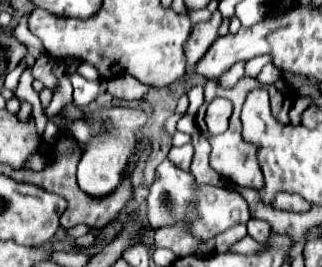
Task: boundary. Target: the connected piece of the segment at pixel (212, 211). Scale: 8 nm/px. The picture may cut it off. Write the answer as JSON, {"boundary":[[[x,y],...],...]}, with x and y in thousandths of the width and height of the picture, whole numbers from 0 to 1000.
{"boundary":[[[512,596],[494,625],[488,625],[488,655],[475,693],[463,700],[463,738],[457,738],[457,828],[475,858],[512,850],[512,843],[537,843],[537,835],[568,835],[575,820],[587,820],[593,805],[612,805],[606,820],[587,828],[587,873],[618,895],[655,895],[705,858],[717,858],[724,843],[742,835],[767,835],[780,820],[773,805],[773,775],[767,753],[699,700],[661,700],[661,693],[612,693],[599,655],[587,640],[562,640],[556,625],[531,618],[525,596]]]}

